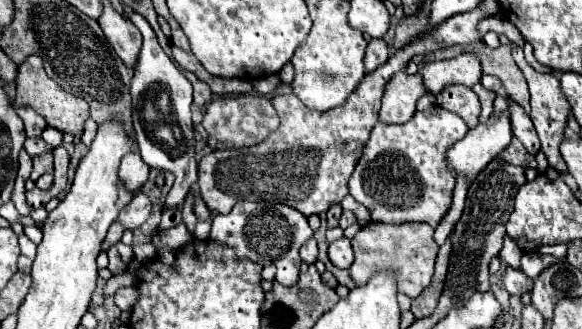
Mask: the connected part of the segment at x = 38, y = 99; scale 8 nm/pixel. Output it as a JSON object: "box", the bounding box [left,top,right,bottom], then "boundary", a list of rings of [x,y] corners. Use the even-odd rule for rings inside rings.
{"box":[16,56,90,144],"boundary":[[[28,56],[24,60],[24,64],[18,68],[18,80],[16,80],[16,86],[18,86],[18,94],[16,94],[16,106],[22,106],[22,104],[30,104],[40,116],[46,118],[46,124],[48,126],[54,126],[56,130],[60,132],[70,132],[78,144],[82,132],[84,132],[84,122],[90,118],[90,108],[86,104],[86,100],[82,98],[76,98],[76,96],[70,96],[68,92],[64,92],[46,72],[44,72],[44,66],[42,66],[42,58],[40,56]]]}

